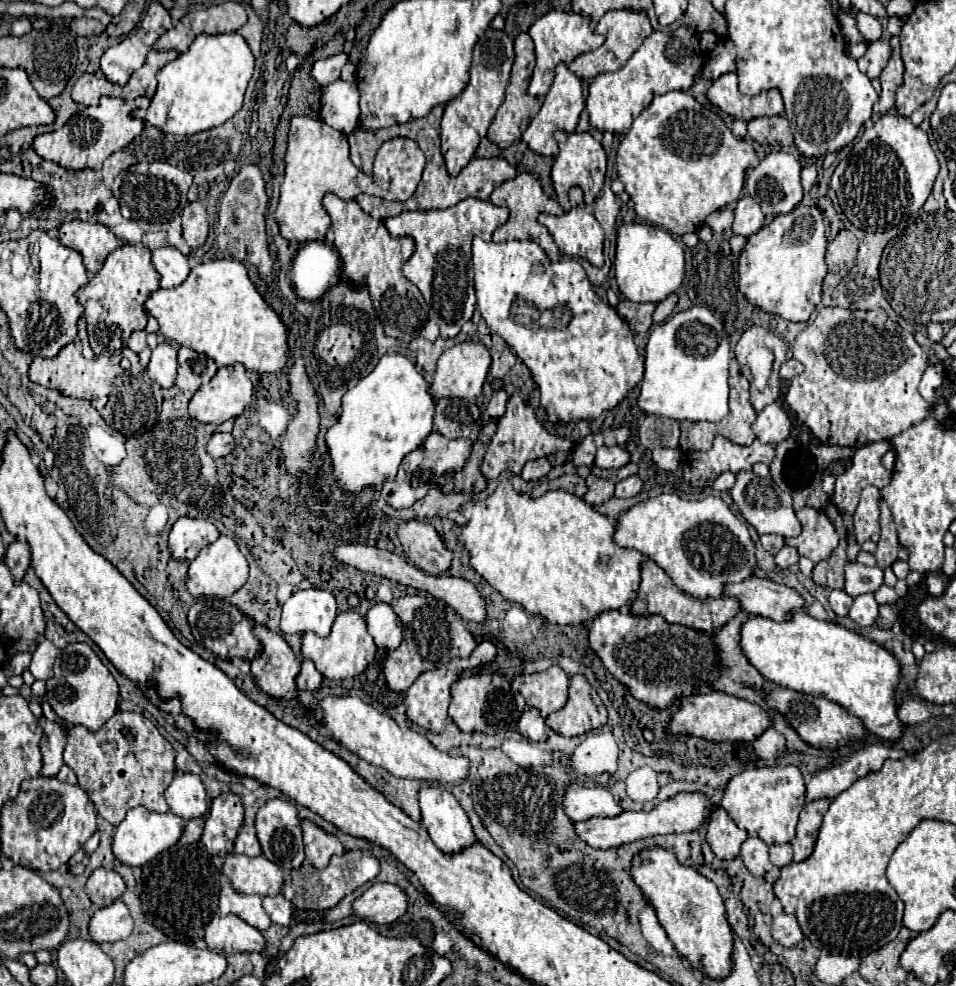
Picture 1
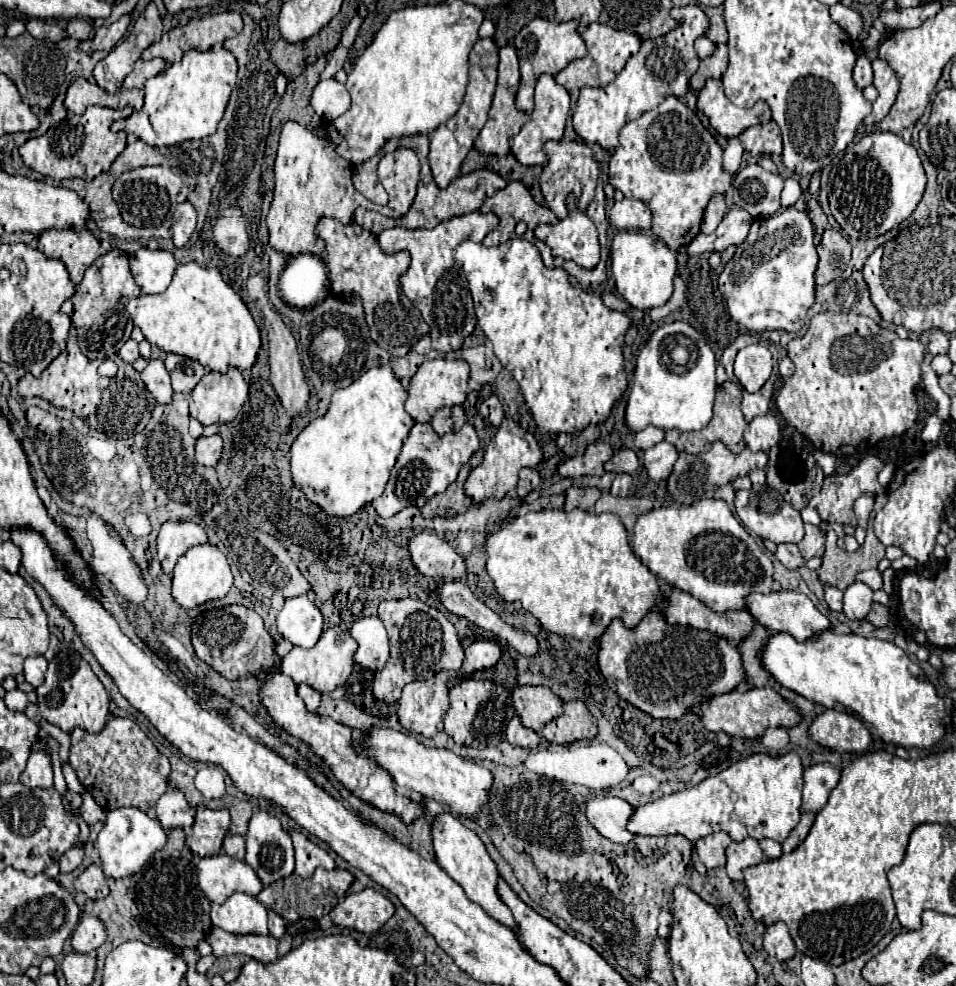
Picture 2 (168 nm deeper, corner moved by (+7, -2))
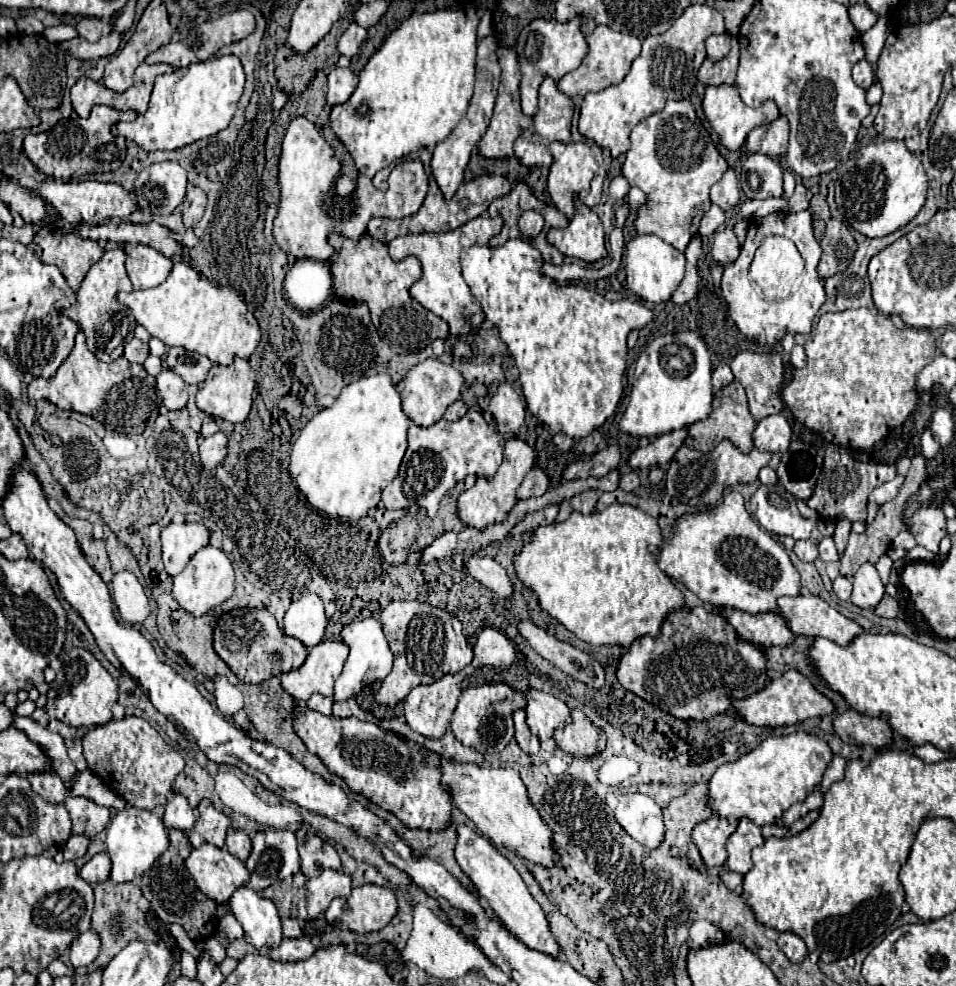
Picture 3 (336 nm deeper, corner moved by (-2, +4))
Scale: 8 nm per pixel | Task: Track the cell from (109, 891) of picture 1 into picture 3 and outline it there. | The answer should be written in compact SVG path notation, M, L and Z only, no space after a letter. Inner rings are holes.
M103 851L99 855L95 855L91 861L87 861L81 869L79 869L79 875L89 883L89 885L97 885L97 883L103 883L109 879L109 873L111 873L111 861L109 861L109 855Z

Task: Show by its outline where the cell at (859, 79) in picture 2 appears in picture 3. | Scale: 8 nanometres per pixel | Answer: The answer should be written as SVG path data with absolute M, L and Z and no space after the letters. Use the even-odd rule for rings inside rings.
M861 59L855 67L853 67L853 79L859 87L863 89L869 89L869 85L873 83L875 79L875 71L873 71L873 65L867 61L867 59Z

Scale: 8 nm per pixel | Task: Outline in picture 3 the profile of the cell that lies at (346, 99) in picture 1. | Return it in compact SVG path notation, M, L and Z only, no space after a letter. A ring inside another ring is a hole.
M335 67L329 73L329 81L327 81L327 103L333 107L349 101L355 87L357 87L357 77L353 75L353 71Z

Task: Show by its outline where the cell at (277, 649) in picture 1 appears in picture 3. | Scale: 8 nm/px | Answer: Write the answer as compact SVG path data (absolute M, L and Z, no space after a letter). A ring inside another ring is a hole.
M295 707L293 729L299 739L315 753L325 767L339 775L351 791L367 797L371 803L391 811L411 829L443 829L451 821L451 797L441 781L441 757L425 747L407 741L395 733L383 731L375 723L355 717L325 717L309 707ZM355 737L355 743L351 743Z

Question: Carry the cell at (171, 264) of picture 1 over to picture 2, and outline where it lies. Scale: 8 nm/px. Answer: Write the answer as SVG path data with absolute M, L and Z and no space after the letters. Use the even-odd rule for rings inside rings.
M138 249L130 257L130 271L142 293L162 293L176 271L176 261L168 251Z

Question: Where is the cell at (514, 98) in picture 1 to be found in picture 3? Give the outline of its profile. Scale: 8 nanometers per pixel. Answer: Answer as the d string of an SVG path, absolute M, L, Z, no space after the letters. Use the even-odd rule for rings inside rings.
M499 47L497 49L497 57L499 57L499 65L501 65L501 85L499 85L499 95L497 95L497 103L495 103L495 113L493 119L489 123L489 129L485 133L485 137L481 137L479 141L479 153L487 159L503 159L503 157L511 157L513 155L513 143L515 139L533 125L533 117L525 115L521 111L519 105L519 83L521 83L521 69L519 69L519 61L517 61L517 53L509 47Z

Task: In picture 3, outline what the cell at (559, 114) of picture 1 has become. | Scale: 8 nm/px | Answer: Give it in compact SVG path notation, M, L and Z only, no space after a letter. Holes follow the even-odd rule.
M545 77L545 81L539 87L539 111L533 117L533 127L523 131L521 137L515 141L515 155L523 165L535 167L535 165L551 165L553 157L549 153L549 145L553 141L569 143L571 141L571 119L573 119L573 101L569 95L557 89L557 83L551 77Z

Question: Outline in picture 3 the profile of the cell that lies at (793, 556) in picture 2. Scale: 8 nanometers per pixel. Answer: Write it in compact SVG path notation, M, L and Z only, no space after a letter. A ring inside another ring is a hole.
M805 539L805 541L795 541L793 553L801 559L801 561L815 561L819 557L819 549L817 549L817 539Z

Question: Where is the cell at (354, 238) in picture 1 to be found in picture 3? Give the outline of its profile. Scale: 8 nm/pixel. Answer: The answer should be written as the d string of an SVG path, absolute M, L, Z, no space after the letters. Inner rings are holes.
M331 233L329 243L335 247L331 257L335 293L349 301L367 303L379 337L393 349L393 353L415 353L425 349L435 339L449 338L449 326L445 321L433 313L427 318L427 313L417 313L411 307L413 299L409 295L409 287L421 277L421 263L415 255L409 255L403 261L393 261L387 253L387 245L367 233L357 241Z

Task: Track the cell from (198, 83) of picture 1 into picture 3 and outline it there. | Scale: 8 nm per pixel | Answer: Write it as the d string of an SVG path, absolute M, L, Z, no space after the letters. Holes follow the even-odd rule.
M235 55L211 57L207 61L191 63L189 67L179 67L169 75L156 77L149 109L131 123L117 123L117 133L147 151L185 147L211 137L229 125L243 93L243 85L243 65Z

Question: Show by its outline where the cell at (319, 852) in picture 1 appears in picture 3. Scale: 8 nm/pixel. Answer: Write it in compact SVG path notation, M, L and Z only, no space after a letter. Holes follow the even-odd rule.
M299 829L295 835L299 841L301 871L305 877L317 877L323 869L341 869L341 859L329 841L307 829Z

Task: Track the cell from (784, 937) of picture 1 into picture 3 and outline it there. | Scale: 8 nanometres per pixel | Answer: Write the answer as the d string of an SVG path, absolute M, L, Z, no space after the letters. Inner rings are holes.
M791 931L781 933L777 939L777 945L787 955L787 959L793 963L801 963L807 957L807 947L805 947L803 939Z

